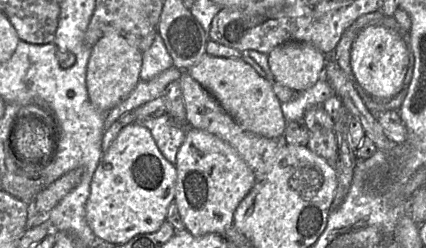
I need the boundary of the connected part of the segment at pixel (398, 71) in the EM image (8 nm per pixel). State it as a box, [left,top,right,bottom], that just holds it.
[350,26,409,99]

